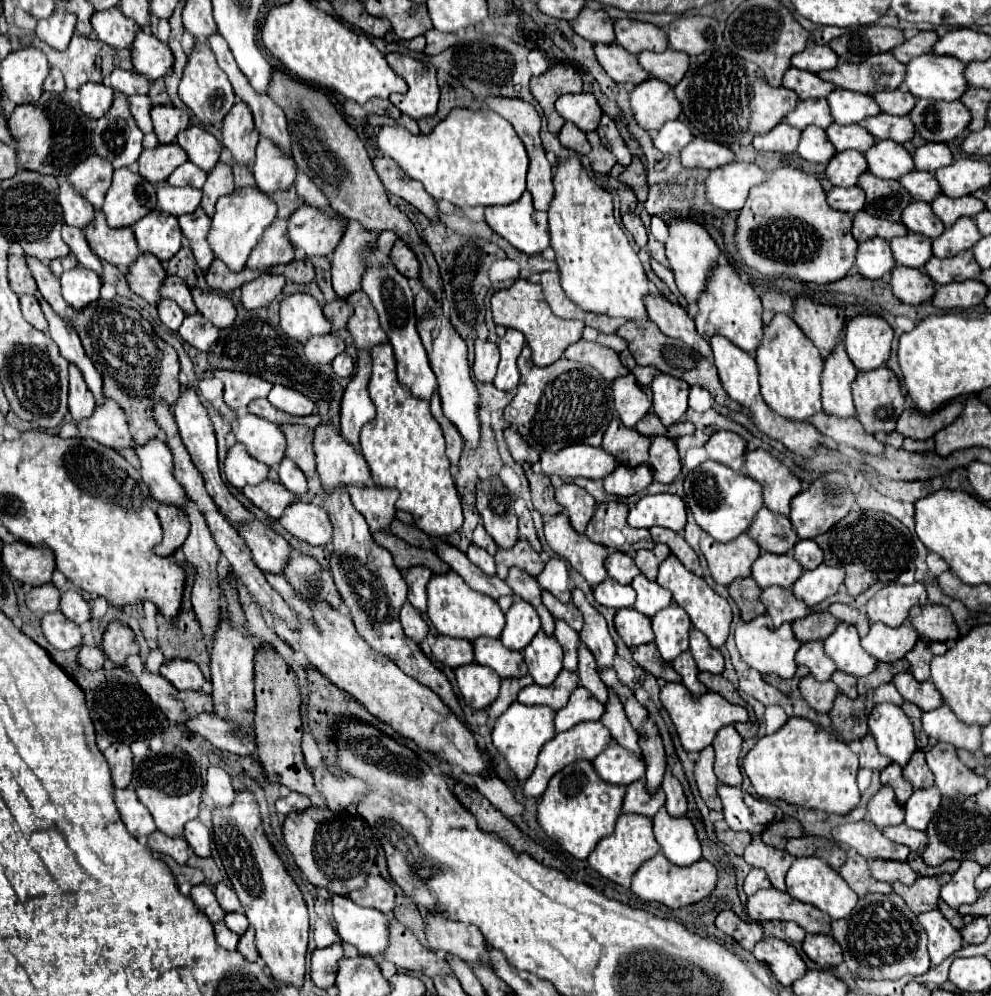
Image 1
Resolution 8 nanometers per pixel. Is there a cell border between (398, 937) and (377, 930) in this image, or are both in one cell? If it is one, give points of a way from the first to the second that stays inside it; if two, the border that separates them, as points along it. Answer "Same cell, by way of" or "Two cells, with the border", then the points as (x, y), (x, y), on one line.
Two cells, with the border (380, 957), (382, 950), (385, 950), (386, 946), (388, 945), (388, 926), (390, 918)

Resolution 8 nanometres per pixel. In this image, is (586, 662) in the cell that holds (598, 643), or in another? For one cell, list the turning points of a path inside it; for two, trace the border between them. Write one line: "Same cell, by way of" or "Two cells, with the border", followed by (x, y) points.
Two cells, with the border (580, 642), (585, 643), (585, 645), (587, 645), (587, 647), (591, 650), (591, 653), (595, 658), (598, 670), (600, 670)

